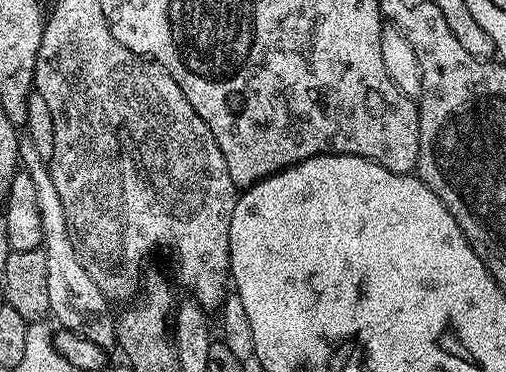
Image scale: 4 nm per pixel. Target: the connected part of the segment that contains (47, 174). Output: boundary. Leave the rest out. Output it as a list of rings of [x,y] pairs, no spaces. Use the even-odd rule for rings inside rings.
[[[29,142],[20,143],[19,158],[22,167],[33,178],[33,186],[37,186],[37,204],[41,210],[41,226],[43,230],[43,247],[45,264],[49,266],[49,306],[50,315],[56,316],[62,327],[70,332],[80,332],[85,338],[97,342],[105,350],[116,347],[115,322],[116,317],[111,316],[112,305],[108,297],[104,296],[97,282],[89,278],[81,258],[71,241],[69,226],[65,222],[65,206],[61,206],[61,198],[57,195],[57,186],[53,186],[51,169],[48,161],[41,159],[37,154],[37,146]]]

